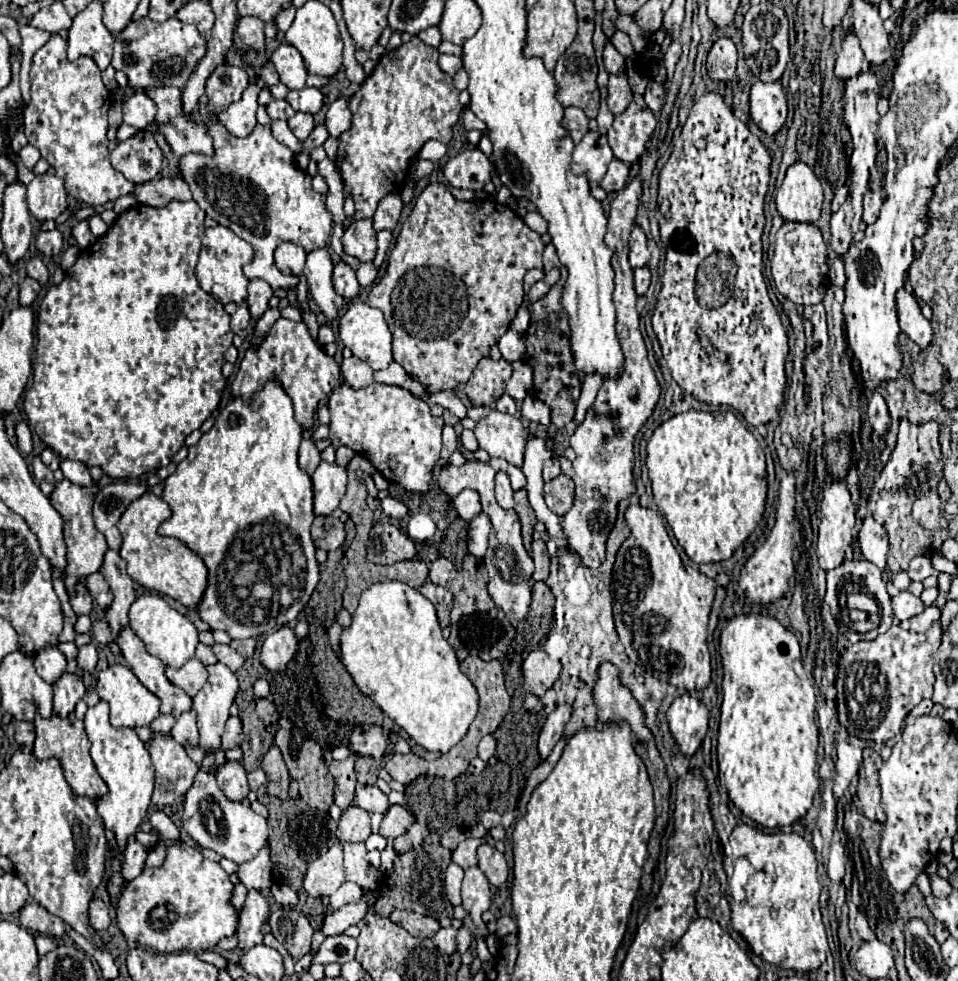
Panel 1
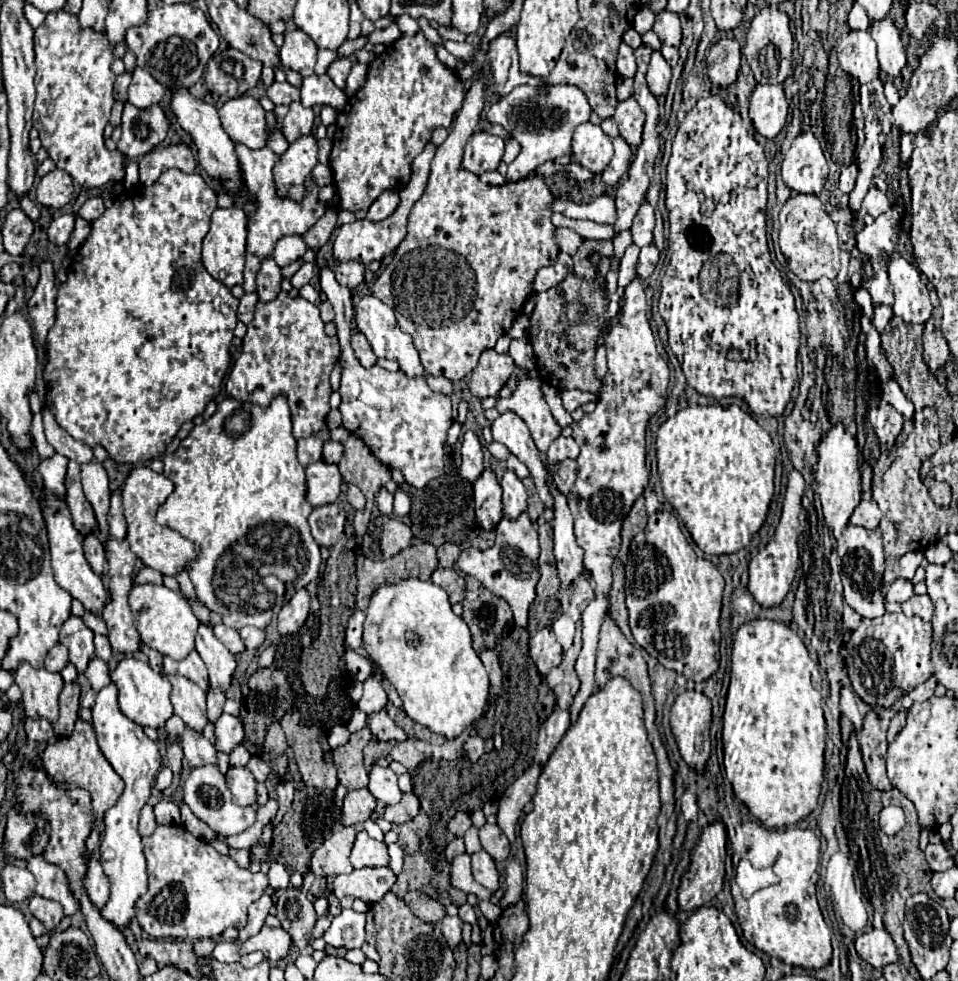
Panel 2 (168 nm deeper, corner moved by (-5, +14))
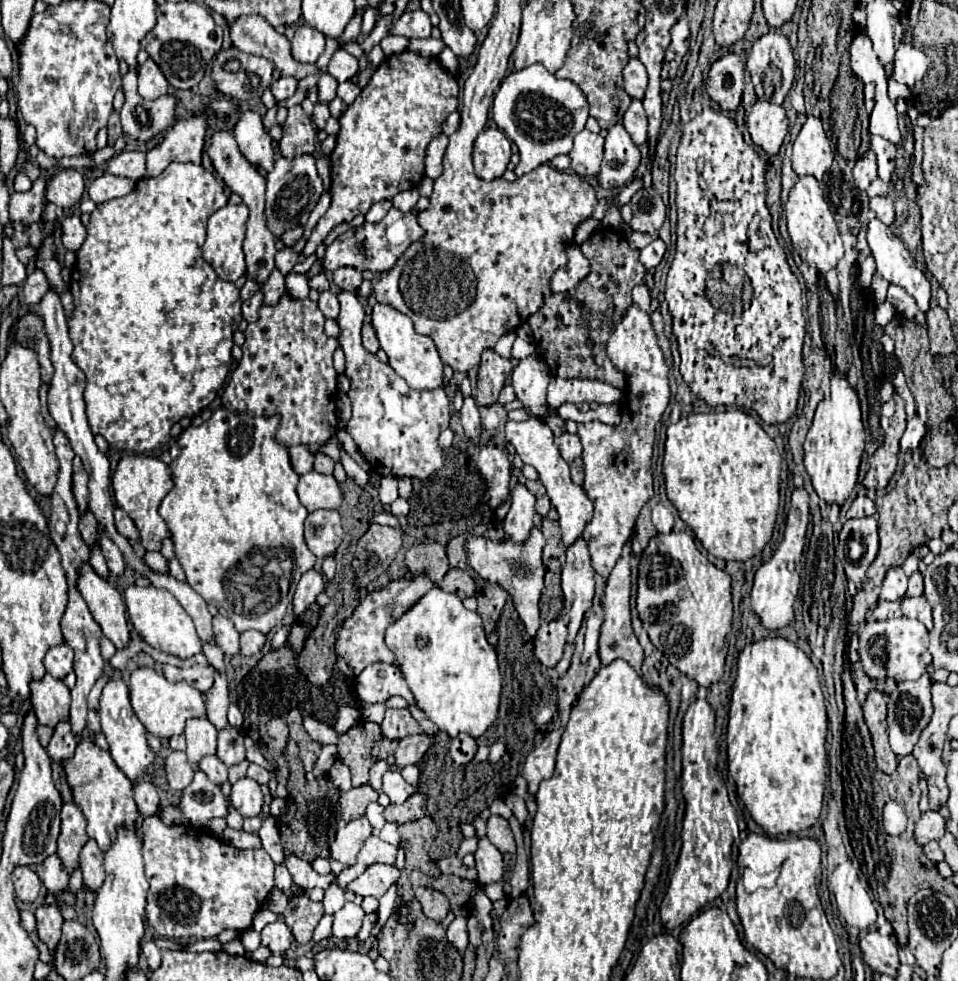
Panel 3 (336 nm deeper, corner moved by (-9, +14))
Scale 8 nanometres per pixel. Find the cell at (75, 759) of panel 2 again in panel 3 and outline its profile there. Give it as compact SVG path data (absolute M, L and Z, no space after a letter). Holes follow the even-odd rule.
M86 738L80 740L76 754L64 762L64 772L66 772L66 780L70 784L74 802L82 808L82 812L88 820L86 834L98 842L102 852L106 852L110 848L110 842L114 842L118 828L134 830L140 834L142 814L138 814L138 806L134 806L132 782L116 766L116 762L112 760L112 756L106 750L98 748L94 742L90 742Z

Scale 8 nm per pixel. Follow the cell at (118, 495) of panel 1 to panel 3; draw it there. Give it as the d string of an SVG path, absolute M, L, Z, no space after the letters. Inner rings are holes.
M116 508L116 510L114 510L114 518L116 518L116 528L118 528L118 532L120 532L124 538L128 538L130 542L136 542L136 540L140 538L138 528L134 526L134 522L128 518L128 514L126 514L122 508Z

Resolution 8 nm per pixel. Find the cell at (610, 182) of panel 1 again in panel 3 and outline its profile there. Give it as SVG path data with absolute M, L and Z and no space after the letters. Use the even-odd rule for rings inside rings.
M622 122L614 124L606 134L604 160L598 182L606 190L618 190L628 184L640 166L640 150L624 130Z

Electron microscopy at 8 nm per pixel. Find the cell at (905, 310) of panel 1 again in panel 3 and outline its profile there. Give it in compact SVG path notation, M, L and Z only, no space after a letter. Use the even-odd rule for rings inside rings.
M872 218L868 222L868 228L866 228L866 240L868 240L868 246L872 250L872 256L876 258L876 264L878 264L878 274L882 278L886 278L888 282L892 284L898 284L902 288L908 290L908 294L912 294L918 302L918 308L922 312L928 310L928 302L930 302L930 282L926 280L926 276L916 268L916 262L914 258L910 256L910 252L906 250L906 246L902 244L902 240L898 236L892 234L892 230L880 222L878 218Z

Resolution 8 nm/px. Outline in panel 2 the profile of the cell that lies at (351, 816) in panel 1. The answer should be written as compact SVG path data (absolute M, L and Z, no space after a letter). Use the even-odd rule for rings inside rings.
M368 788L352 790L344 798L344 808L342 808L342 824L344 826L356 826L366 822L372 812L376 810L376 798L368 792Z

